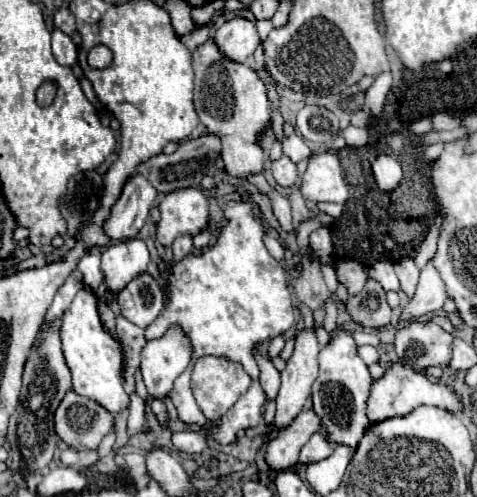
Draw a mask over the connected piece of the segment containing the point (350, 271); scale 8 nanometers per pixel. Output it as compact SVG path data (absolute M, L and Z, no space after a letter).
M342 259L336 263L336 277L340 283L344 283L348 287L348 295L356 295L362 291L366 279L368 279L368 271L354 259Z

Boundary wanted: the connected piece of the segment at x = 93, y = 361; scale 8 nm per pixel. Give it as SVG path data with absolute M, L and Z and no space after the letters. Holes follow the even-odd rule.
M90 287L80 289L76 293L72 305L62 315L60 327L62 339L62 353L72 371L72 389L78 395L84 395L110 413L118 413L128 407L128 395L120 385L120 371L122 371L122 347L120 343L102 327L98 317L98 297ZM98 345L108 345L108 355L98 351Z

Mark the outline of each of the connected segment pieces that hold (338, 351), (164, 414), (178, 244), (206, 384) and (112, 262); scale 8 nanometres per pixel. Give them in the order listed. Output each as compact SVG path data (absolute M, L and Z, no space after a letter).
M338 327L332 331L332 337L326 347L322 347L318 359L320 359L320 375L312 385L312 401L314 411L322 417L326 435L336 441L350 447L356 447L364 431L370 427L370 421L366 417L366 401L372 387L372 377L368 373L366 363L360 359L356 351L356 341L350 335L346 327Z
M154 399L149 402L149 406L152 412L156 415L156 417L160 421L161 425L163 427L167 427L169 416L165 403L161 400Z
M178 237L172 245L172 251L174 251L174 263L182 261L186 255L192 253L192 237Z
M200 357L192 371L192 393L202 413L208 419L222 417L248 391L250 383L252 383L252 377L248 377L244 367L236 365L234 361L228 361L226 357Z
M142 239L110 243L102 253L102 273L108 287L118 293L128 281L146 271L148 261L150 255Z

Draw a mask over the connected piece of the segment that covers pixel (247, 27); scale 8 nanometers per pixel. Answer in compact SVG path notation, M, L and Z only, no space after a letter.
M236 15L228 19L214 35L214 41L218 43L220 51L230 57L232 61L244 63L260 45L256 21L246 19L242 15Z

